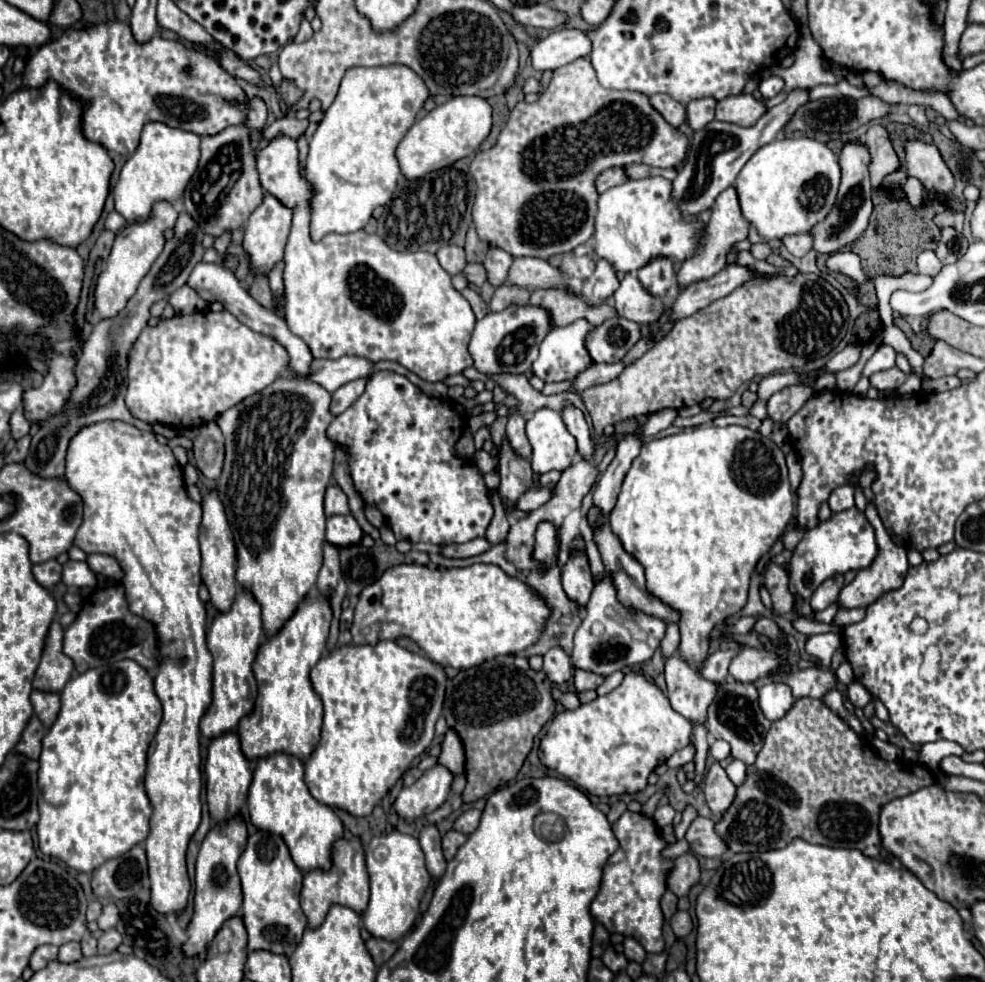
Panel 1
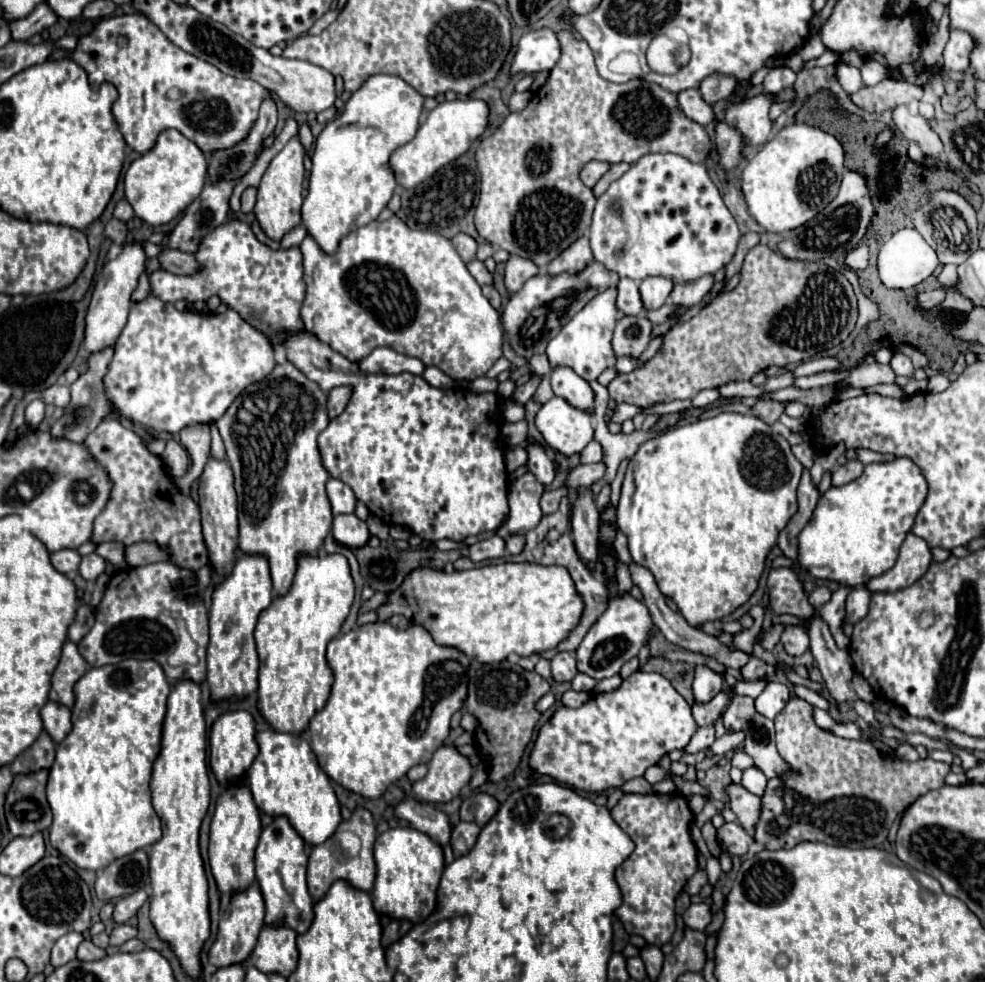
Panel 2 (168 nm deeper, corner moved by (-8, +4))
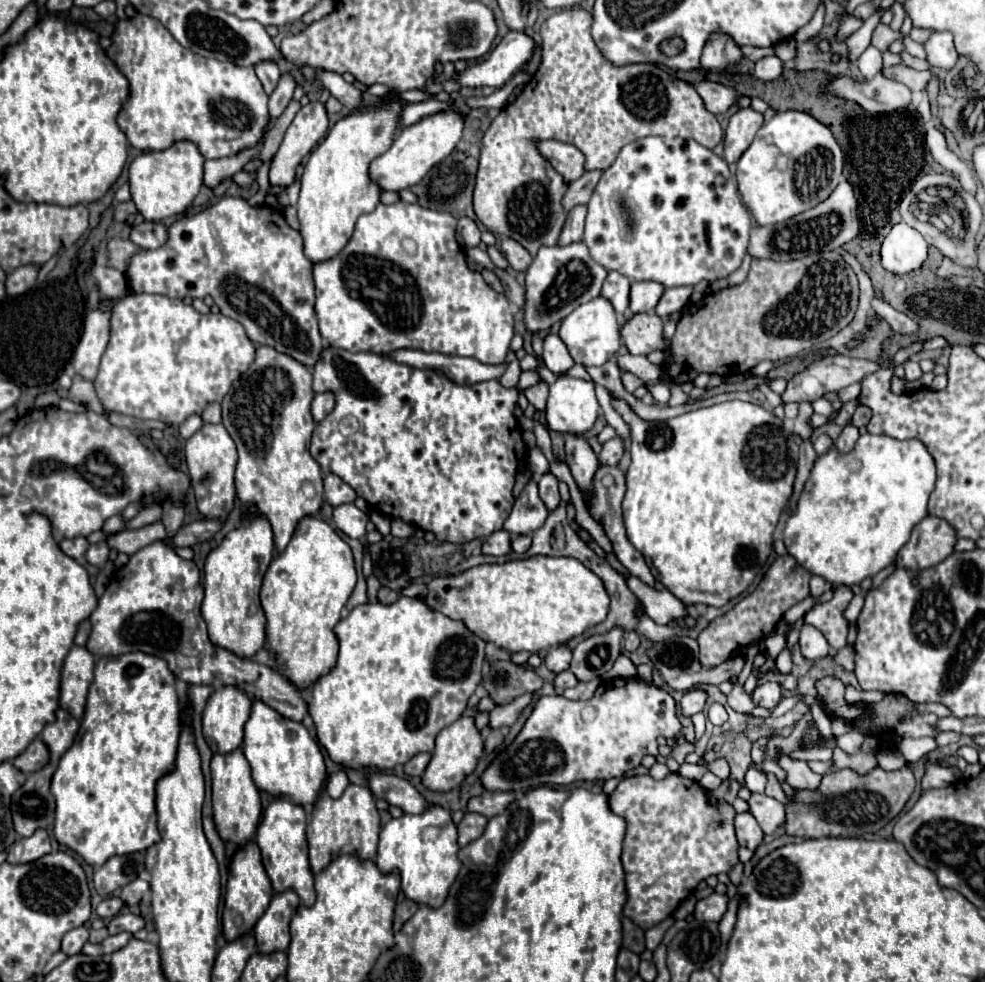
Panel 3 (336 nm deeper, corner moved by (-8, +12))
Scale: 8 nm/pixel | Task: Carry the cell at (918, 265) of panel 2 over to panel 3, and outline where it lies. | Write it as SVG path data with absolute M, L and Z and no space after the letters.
M896 223L882 243L882 265L892 273L910 273L928 257L928 243L906 223Z

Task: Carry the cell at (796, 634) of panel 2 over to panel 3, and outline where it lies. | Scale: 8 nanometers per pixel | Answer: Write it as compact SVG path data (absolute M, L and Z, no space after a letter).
M804 625L804 627L802 627L798 644L802 655L806 657L808 661L820 661L820 659L828 657L828 653L830 653L828 641L826 641L824 635L822 635L816 627L812 627L812 625Z

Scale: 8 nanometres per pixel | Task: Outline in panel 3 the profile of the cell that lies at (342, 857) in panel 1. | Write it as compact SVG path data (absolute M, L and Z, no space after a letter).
M350 783L338 799L332 799L330 795L322 793L310 811L310 823L306 827L312 871L322 871L340 853L356 853L360 859L374 859L378 833L380 817L374 803L374 795L368 787Z

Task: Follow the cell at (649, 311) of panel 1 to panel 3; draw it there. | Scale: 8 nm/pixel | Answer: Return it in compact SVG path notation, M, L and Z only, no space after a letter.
M612 271L606 277L600 295L612 303L612 309L618 315L624 315L628 309L628 303L630 303L630 281L624 275Z

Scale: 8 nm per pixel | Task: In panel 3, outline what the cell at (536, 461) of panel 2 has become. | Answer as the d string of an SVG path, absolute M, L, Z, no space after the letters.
M546 473L538 479L540 497L546 503L548 511L554 511L560 505L560 493L558 493L558 479L552 473Z

